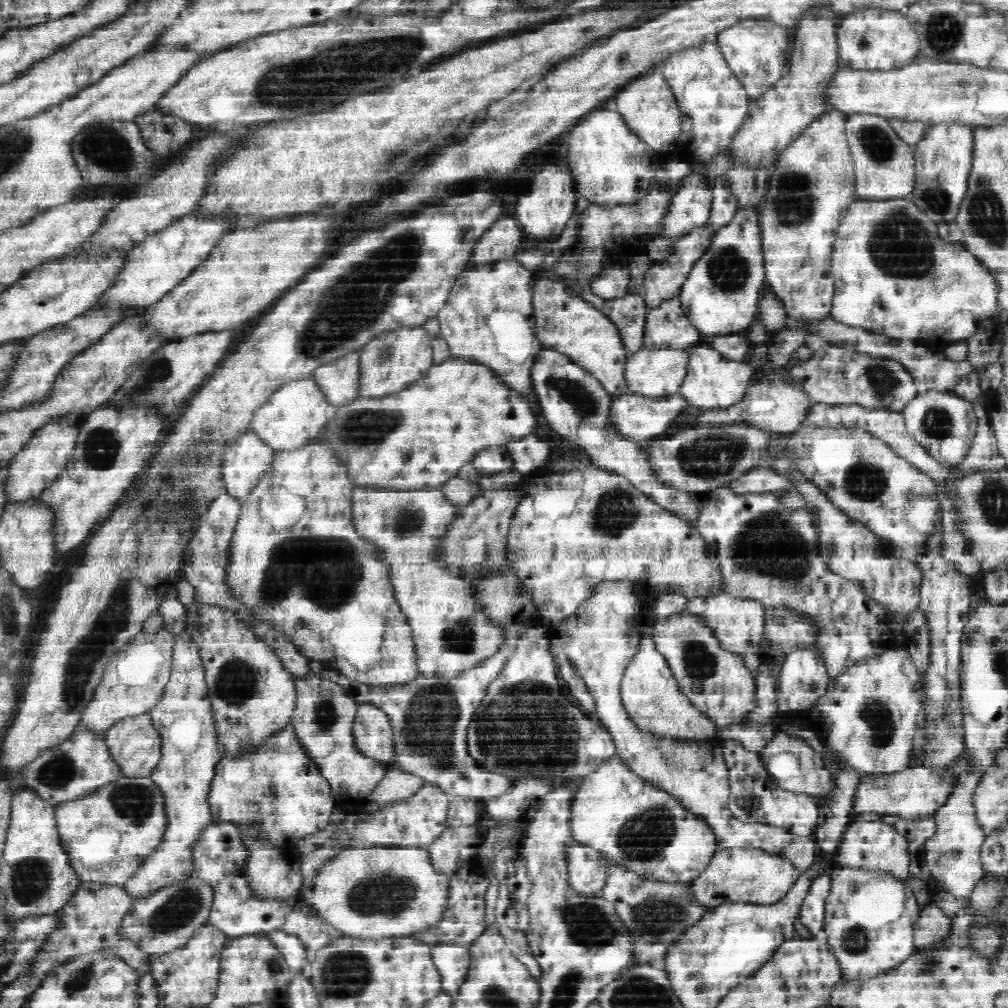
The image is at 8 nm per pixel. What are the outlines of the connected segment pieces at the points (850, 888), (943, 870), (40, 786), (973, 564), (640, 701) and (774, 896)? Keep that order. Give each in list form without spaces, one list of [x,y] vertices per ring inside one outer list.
[[[842,866],[835,867],[830,875],[832,888],[822,930],[828,936],[828,947],[839,960],[844,977],[877,976],[915,952],[914,931],[919,909],[904,880],[891,873]]]
[[[968,775],[951,794],[950,800],[935,812],[937,831],[925,842],[925,861],[929,872],[936,878],[935,888],[944,889],[957,899],[969,897],[977,883],[985,878],[980,860],[980,846],[984,842],[984,831],[976,823],[973,807],[973,792],[980,782],[980,775]]]
[[[86,730],[75,732],[64,742],[40,753],[27,766],[23,783],[44,797],[44,800],[61,804],[90,796],[103,784],[118,780],[122,775],[120,767],[109,753],[103,734]]]
[[[942,488],[938,494],[939,504],[943,509],[942,525],[942,542],[940,542],[940,554],[955,570],[958,570],[966,577],[974,577],[981,569],[980,564],[972,555],[968,554],[965,546],[964,535],[952,527],[952,511],[950,511],[950,501],[947,496],[943,495]]]
[[[652,633],[640,639],[636,654],[632,656],[626,667],[621,684],[621,695],[632,720],[648,732],[702,740],[715,738],[721,729],[708,717],[708,714],[700,711],[693,704],[686,692],[683,692],[682,684],[672,672],[667,657],[659,651]]]
[[[750,847],[722,848],[715,852],[706,870],[692,883],[695,895],[710,908],[731,902],[772,904],[788,892],[798,874],[800,870],[796,865],[778,853]]]

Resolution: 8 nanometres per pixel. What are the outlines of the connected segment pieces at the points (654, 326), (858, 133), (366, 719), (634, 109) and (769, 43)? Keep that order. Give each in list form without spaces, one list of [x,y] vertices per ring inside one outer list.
[[[679,294],[649,310],[645,336],[644,346],[652,348],[691,348],[702,339],[701,332],[683,310]]]
[[[872,112],[849,113],[844,126],[855,164],[855,187],[858,198],[908,198],[915,189],[916,182],[914,146],[898,136],[886,116]]]
[[[360,704],[353,718],[353,743],[358,752],[388,766],[392,758],[392,731],[388,716],[377,706]]]
[[[642,74],[628,82],[618,91],[616,109],[627,121],[632,132],[648,143],[651,151],[671,150],[676,153],[682,148],[683,120],[679,104],[663,74]]]
[[[742,20],[714,37],[730,68],[752,100],[758,100],[783,78],[784,68],[788,64],[784,51],[790,46],[789,33],[786,28],[768,20]]]

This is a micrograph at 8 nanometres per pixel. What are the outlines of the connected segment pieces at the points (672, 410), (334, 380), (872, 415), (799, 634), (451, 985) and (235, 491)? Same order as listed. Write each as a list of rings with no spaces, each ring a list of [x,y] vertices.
[[[629,392],[615,397],[614,415],[620,431],[626,434],[626,437],[630,437],[634,441],[645,442],[660,439],[662,434],[670,428],[673,420],[676,420],[682,411],[688,408],[688,405],[690,405],[690,400],[679,392],[666,396],[644,396],[644,393]]]
[[[362,348],[346,352],[312,372],[332,409],[360,398],[361,352]]]
[[[819,403],[818,406],[815,406],[814,411],[811,412],[810,420],[804,423],[802,428],[810,427],[858,428],[868,432],[871,436],[888,444],[896,452],[896,455],[903,457],[906,461],[910,461],[916,469],[922,470],[928,476],[931,476],[938,484],[938,487],[941,478],[949,475],[949,467],[947,465],[940,464],[933,457],[930,457],[928,452],[909,436],[904,418],[901,415],[891,415],[887,410],[876,409],[869,411],[853,404],[827,405]]]
[[[767,607],[765,641],[772,651],[786,656],[796,651],[810,651],[823,660],[819,648],[819,620],[810,612],[784,607]]]
[[[438,943],[432,950],[435,965],[442,975],[444,992],[450,992],[452,996],[458,992],[458,988],[466,983],[474,962],[474,956],[469,946],[455,943]]]
[[[252,428],[238,436],[224,458],[227,494],[245,500],[260,476],[270,469],[276,452]]]

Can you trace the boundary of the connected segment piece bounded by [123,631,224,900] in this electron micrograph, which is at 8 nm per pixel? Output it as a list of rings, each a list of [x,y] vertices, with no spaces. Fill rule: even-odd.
[[[184,631],[174,636],[168,684],[162,698],[148,714],[161,736],[161,757],[151,777],[160,785],[167,801],[169,825],[159,847],[147,856],[143,865],[123,886],[134,900],[146,898],[160,889],[192,878],[195,848],[202,842],[207,830],[217,822],[210,796],[215,770],[224,752],[200,647]]]

